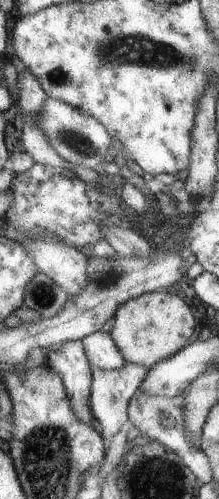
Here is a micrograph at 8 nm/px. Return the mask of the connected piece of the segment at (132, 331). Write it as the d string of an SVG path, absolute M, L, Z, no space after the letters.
M158 290L128 300L117 309L110 333L128 363L142 364L150 369L160 360L166 360L186 347L194 330L196 330L194 312L180 298L180 293L174 290Z

